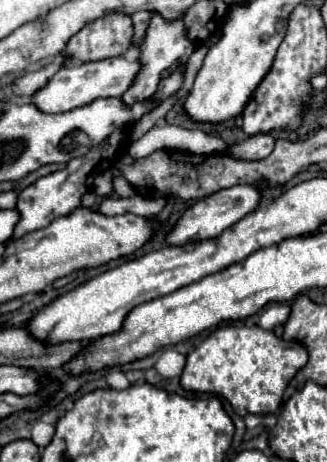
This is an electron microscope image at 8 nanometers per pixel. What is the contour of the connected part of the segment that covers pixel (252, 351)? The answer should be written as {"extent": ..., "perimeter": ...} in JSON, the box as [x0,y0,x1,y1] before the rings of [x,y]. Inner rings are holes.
{"extent":[180,324,308,417],"perimeter":[[[228,324],[212,331],[200,347],[188,353],[180,383],[186,391],[214,393],[228,399],[240,417],[268,415],[280,409],[284,389],[306,361],[308,351],[298,341],[284,341],[258,325]]]}

